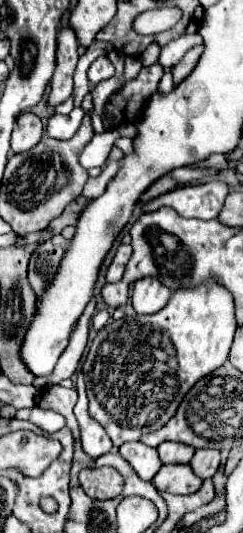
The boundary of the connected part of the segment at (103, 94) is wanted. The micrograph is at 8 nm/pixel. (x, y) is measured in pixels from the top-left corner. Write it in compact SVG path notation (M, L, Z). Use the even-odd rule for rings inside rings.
M112 50L106 54L110 60L116 60L116 76L112 80L106 80L104 84L96 86L92 90L92 96L94 96L94 108L98 112L98 116L102 116L102 108L106 106L106 100L120 88L120 80L122 80L122 70L124 70L124 56L120 56L120 52Z

